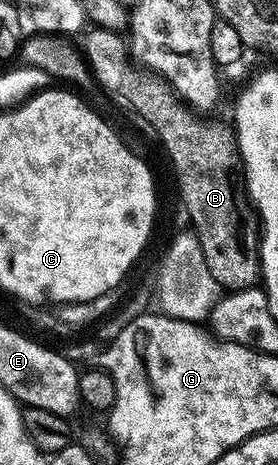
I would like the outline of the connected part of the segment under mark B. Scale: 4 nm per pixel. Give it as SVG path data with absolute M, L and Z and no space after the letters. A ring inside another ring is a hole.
M92 25L79 36L78 47L91 71L91 78L95 86L98 85L108 95L129 103L134 110L140 111L141 120L153 126L152 135L160 138L164 146L167 162L170 164L171 174L176 174L174 187L183 192L185 202L183 210L187 211L191 227L202 245L202 257L206 257L206 266L214 281L225 292L245 291L248 287L257 286L261 278L260 253L258 239L255 234L236 235L240 231L240 210L246 207L246 199L242 194L242 179L238 172L241 170L240 153L236 150L236 136L231 126L223 127L220 123L206 123L197 117L181 100L176 93L159 76L141 69L134 62L129 44L120 31L112 31L108 27Z

